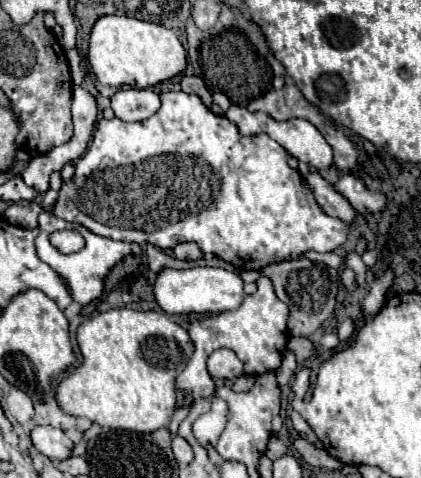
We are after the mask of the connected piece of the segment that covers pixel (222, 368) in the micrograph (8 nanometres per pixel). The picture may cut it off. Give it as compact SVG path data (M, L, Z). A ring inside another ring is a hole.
M220 348L210 354L208 372L212 378L224 378L234 382L238 376L242 376L242 362L230 348Z

